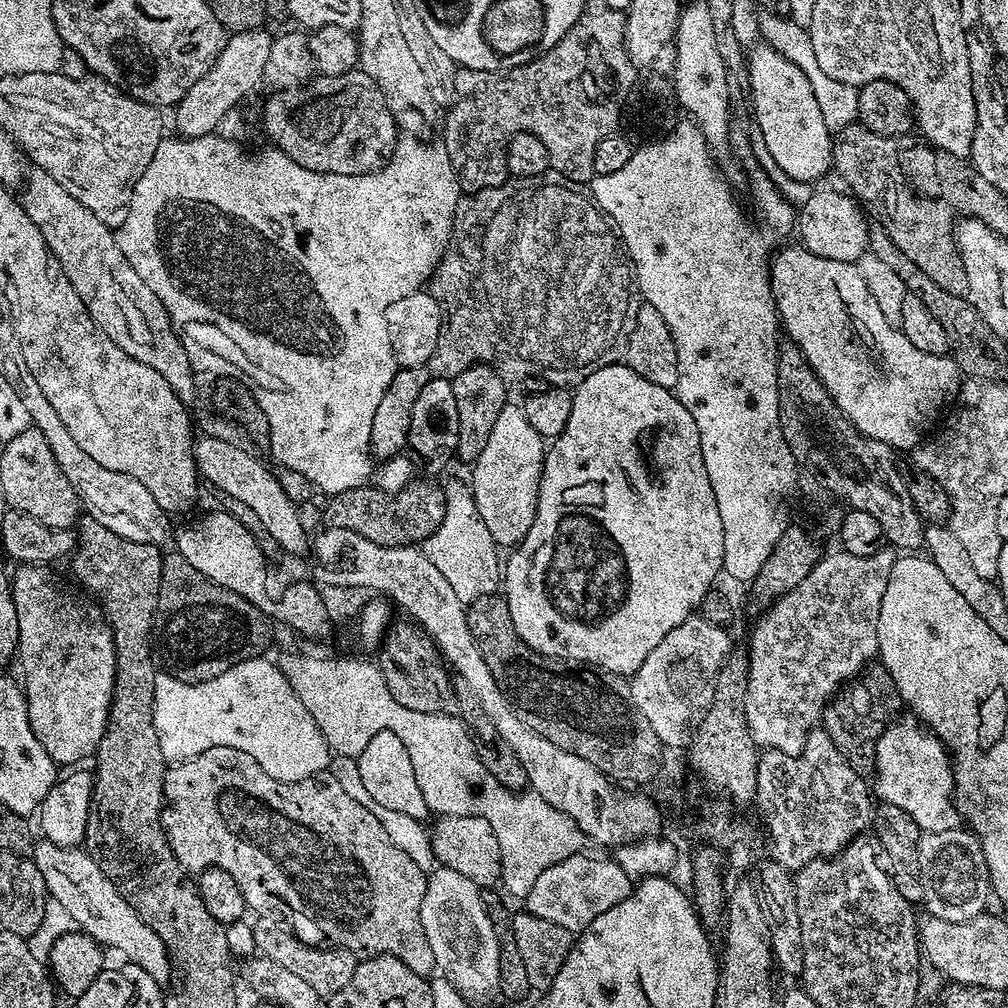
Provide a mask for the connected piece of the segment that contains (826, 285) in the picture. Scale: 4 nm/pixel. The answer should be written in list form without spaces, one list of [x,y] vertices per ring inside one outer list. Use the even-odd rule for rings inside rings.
[[[803,246],[783,248],[771,257],[770,275],[772,294],[776,298],[776,314],[783,331],[784,328],[788,331],[787,339],[799,348],[814,374],[818,374],[826,386],[833,402],[840,407],[841,414],[855,424],[863,436],[885,442],[897,440],[905,444],[905,449],[915,448],[929,431],[927,428],[939,414],[944,399],[959,393],[962,383],[960,365],[951,355],[939,356],[918,350],[918,346],[914,346],[904,332],[890,326],[855,263],[830,261]]]

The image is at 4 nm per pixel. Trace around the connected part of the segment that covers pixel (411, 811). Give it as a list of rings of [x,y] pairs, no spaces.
[[[382,731],[376,734],[365,750],[355,757],[358,766],[358,778],[362,778],[362,786],[370,793],[370,798],[378,802],[386,810],[394,810],[394,814],[406,814],[406,818],[414,818],[421,822],[429,819],[426,798],[422,798],[422,789],[418,787],[418,778],[414,778],[413,764],[410,754],[402,743],[402,738],[393,731]]]

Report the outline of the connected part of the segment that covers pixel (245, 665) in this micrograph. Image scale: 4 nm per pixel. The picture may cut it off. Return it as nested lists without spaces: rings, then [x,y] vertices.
[[[264,656],[243,660],[235,671],[199,687],[158,674],[152,710],[158,746],[162,746],[168,762],[189,760],[214,746],[230,746],[250,754],[270,778],[287,784],[321,775],[330,764],[327,740],[314,718],[302,706],[278,664]]]

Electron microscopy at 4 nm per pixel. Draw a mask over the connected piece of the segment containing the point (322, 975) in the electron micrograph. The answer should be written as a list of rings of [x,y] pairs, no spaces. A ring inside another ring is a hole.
[[[260,914],[251,921],[256,952],[261,957],[278,962],[278,966],[286,966],[286,970],[291,970],[298,974],[298,978],[310,982],[314,990],[322,997],[330,997],[346,982],[350,982],[350,977],[354,975],[358,963],[358,957],[350,950],[345,948],[312,948],[299,940],[291,927],[281,917],[275,914]]]

